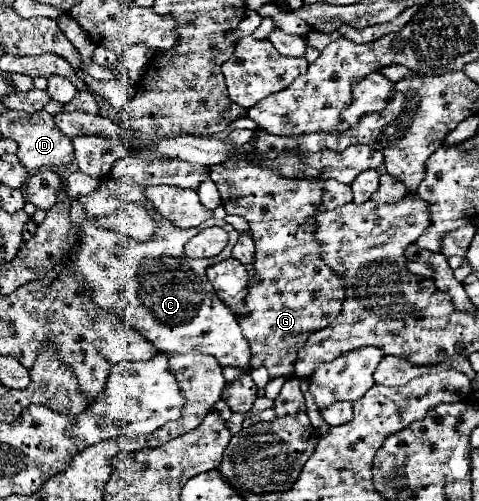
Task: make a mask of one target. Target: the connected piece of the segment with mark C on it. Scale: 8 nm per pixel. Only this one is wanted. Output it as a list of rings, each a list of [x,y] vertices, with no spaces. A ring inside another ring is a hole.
[[[105,176],[105,178],[101,178],[101,188],[97,188],[97,192],[91,192],[89,196],[79,196],[77,200],[81,202],[81,206],[85,210],[85,220],[81,222],[81,242],[79,242],[77,262],[75,262],[75,278],[77,278],[79,286],[81,286],[81,290],[91,290],[91,300],[101,310],[117,314],[127,326],[133,326],[133,330],[141,332],[141,336],[145,340],[153,342],[157,352],[169,352],[169,354],[203,352],[203,354],[215,356],[221,366],[235,366],[241,372],[251,370],[251,366],[249,366],[251,350],[249,350],[247,340],[241,334],[237,316],[217,298],[217,292],[213,290],[213,286],[211,286],[211,282],[207,280],[207,274],[205,274],[209,266],[217,264],[219,260],[231,258],[231,250],[233,250],[233,246],[235,246],[235,242],[239,238],[239,232],[231,224],[227,224],[225,220],[219,222],[215,218],[209,218],[207,222],[203,222],[197,228],[181,230],[175,224],[171,224],[169,220],[165,220],[143,194],[143,186],[139,186],[135,180],[129,180],[129,178]],[[135,204],[137,206],[147,206],[149,214],[153,210],[153,218],[157,220],[157,232],[155,232],[153,240],[149,240],[149,242],[135,242],[129,236],[123,236],[123,234],[111,232],[111,230],[103,230],[103,228],[97,228],[97,224],[93,224],[99,216],[108,216],[111,212],[119,210],[129,210]],[[207,226],[221,226],[223,230],[229,232],[227,248],[215,258],[203,258],[203,260],[187,258],[183,254],[183,246],[187,244],[189,238],[199,234]]]

